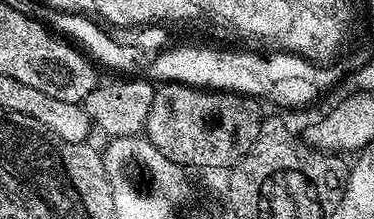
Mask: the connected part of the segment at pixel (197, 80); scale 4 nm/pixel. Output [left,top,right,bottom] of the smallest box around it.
[145,46,357,108]

